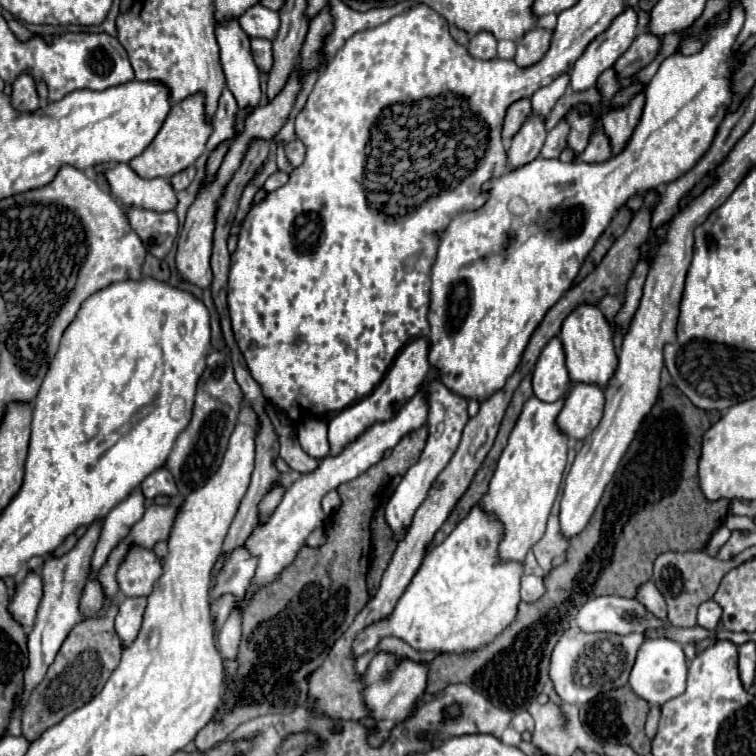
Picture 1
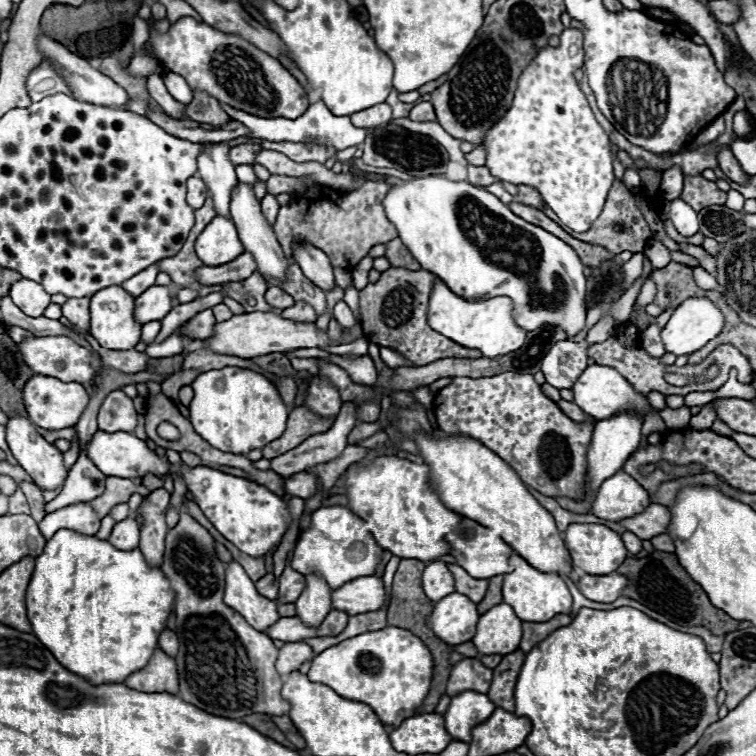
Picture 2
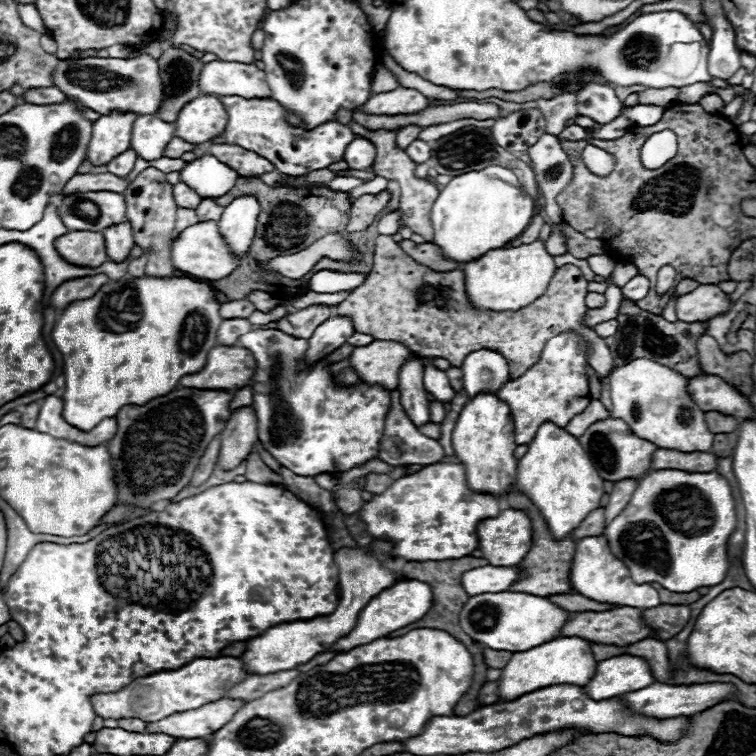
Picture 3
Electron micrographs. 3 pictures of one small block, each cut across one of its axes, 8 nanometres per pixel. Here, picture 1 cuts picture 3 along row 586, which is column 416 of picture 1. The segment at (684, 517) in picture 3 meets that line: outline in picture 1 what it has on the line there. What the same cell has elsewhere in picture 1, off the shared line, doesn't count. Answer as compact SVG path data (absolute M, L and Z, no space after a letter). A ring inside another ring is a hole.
M380 652L372 660L372 664L368 666L368 670L364 674L364 684L366 684L364 702L366 702L366 708L370 710L370 716L374 720L378 720L378 724L374 726L374 732L368 736L368 742L372 746L380 746L386 740L392 726L402 722L404 718L408 718L414 712L418 698L424 694L426 676L428 676L426 662L402 660L400 664L396 664L396 660L390 652Z

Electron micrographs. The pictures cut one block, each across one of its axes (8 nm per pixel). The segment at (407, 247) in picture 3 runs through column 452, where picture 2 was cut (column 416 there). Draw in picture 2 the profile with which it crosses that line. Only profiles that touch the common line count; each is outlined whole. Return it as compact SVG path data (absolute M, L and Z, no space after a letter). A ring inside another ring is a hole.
M394 238L386 244L386 254L384 254L394 268L408 268L408 270L420 270L420 264L412 258L412 254L406 250L406 246Z

